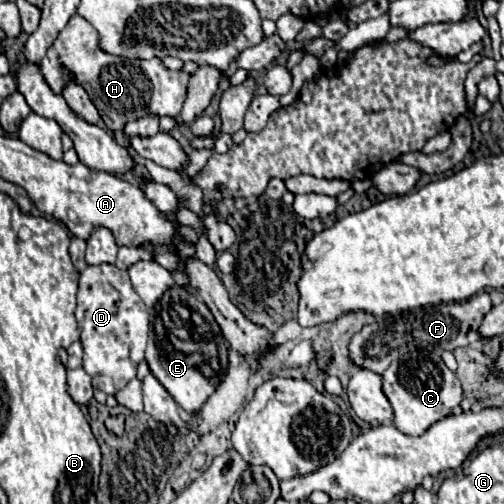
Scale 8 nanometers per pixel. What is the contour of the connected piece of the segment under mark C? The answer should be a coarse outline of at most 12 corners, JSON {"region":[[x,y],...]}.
{"region":[[408,352],[382,374],[394,426],[424,434],[462,402],[438,352]]}

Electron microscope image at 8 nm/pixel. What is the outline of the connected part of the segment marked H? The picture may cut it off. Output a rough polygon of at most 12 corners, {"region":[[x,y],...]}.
{"region":[[80,14],[40,72],[54,92],[66,72],[108,130],[176,116],[188,74],[160,58],[138,66],[100,48]]}

